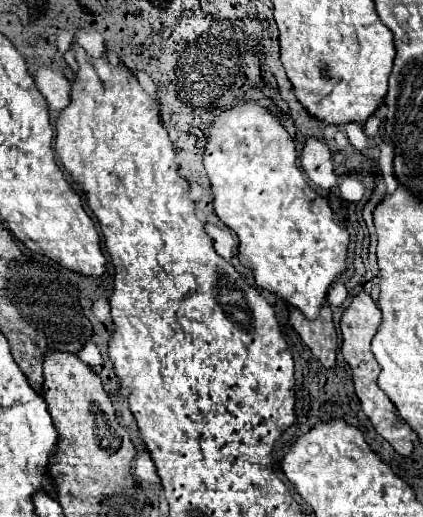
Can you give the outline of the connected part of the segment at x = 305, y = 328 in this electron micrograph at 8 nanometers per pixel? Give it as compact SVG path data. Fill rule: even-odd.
M323 307L319 319L309 321L299 313L299 309L293 309L291 325L303 343L311 349L311 353L323 363L323 367L331 369L337 355L337 329L333 325L333 311L329 307Z

